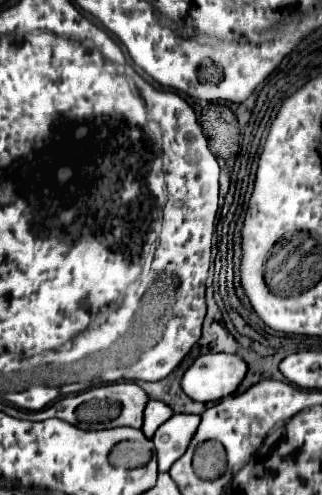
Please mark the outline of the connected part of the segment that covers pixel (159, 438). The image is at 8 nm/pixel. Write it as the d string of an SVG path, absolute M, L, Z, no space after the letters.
M175 414L171 416L171 420L159 426L153 436L159 472L169 472L173 462L177 462L185 454L185 448L189 446L193 432L197 432L199 422L199 414Z

